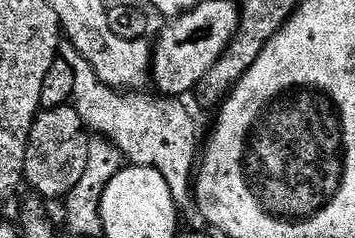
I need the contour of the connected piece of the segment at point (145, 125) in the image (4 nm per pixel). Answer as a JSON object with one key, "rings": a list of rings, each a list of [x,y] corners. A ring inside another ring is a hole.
{"rings":[[[60,41],[58,57],[69,64],[73,70],[74,96],[72,103],[92,133],[99,133],[100,137],[106,138],[112,145],[118,147],[120,153],[136,166],[149,166],[164,176],[169,185],[173,198],[177,204],[183,204],[190,199],[193,188],[193,175],[199,154],[197,148],[197,126],[194,118],[187,110],[184,99],[177,96],[167,96],[163,99],[151,100],[139,92],[122,92],[105,85],[93,72],[92,65],[72,46],[71,42]]]}

